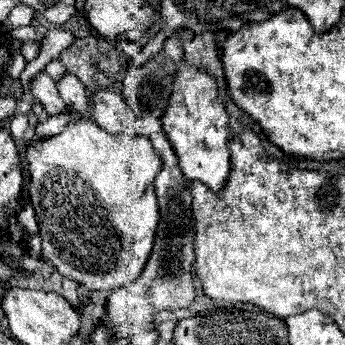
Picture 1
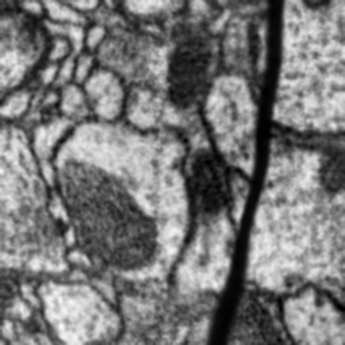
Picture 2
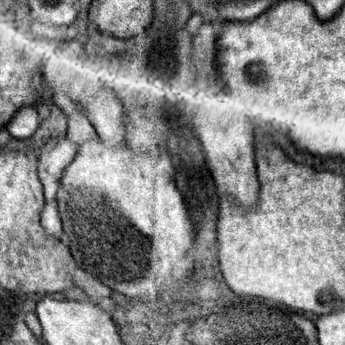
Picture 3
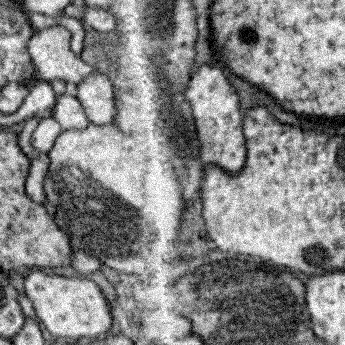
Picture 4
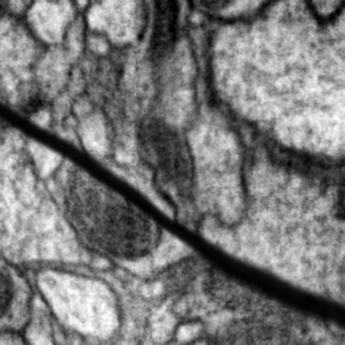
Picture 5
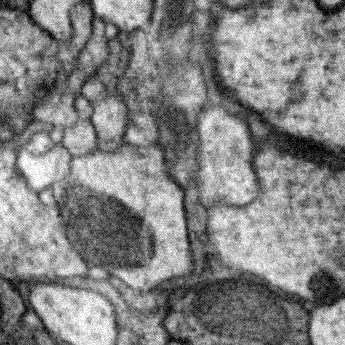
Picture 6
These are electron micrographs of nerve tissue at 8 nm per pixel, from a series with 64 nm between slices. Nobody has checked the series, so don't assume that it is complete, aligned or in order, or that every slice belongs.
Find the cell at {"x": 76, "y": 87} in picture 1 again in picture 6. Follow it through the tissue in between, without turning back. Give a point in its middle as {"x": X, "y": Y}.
{"x": 111, "y": 120}

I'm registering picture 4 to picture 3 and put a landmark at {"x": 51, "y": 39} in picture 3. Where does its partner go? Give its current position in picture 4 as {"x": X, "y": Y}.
{"x": 49, "y": 15}

